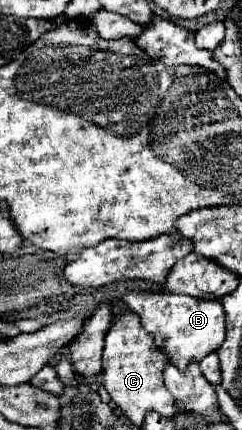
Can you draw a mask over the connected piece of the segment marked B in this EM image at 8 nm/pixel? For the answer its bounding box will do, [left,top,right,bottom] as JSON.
[121,292,225,372]

